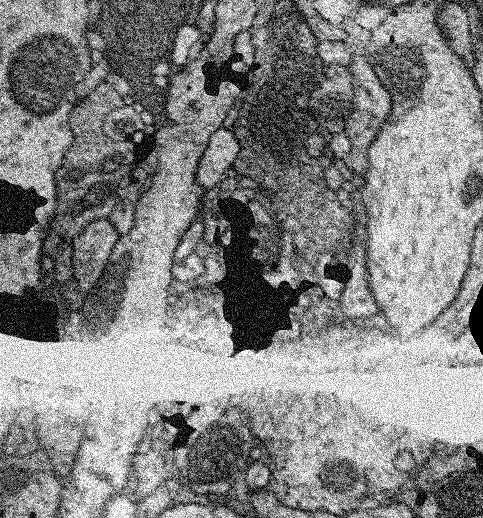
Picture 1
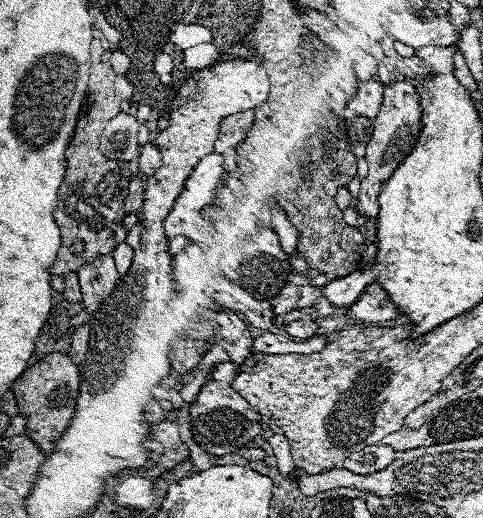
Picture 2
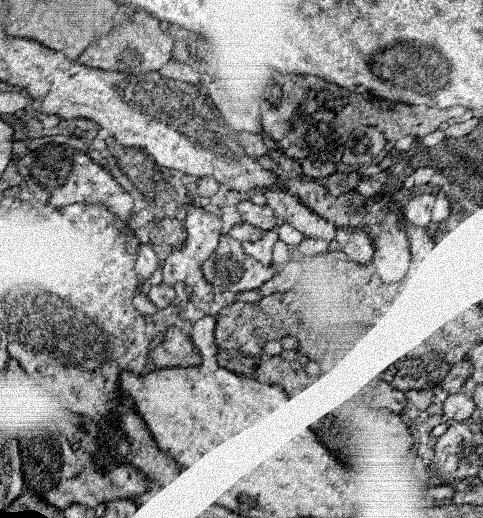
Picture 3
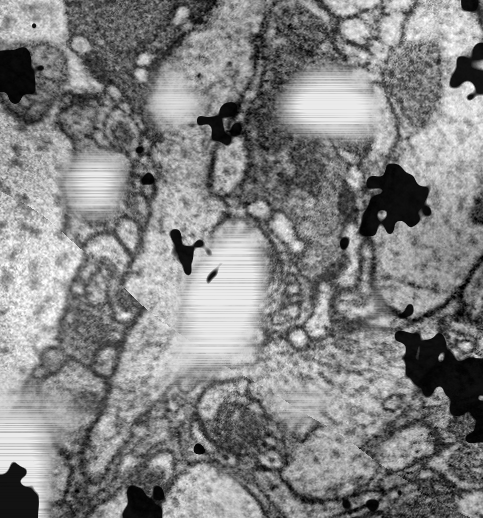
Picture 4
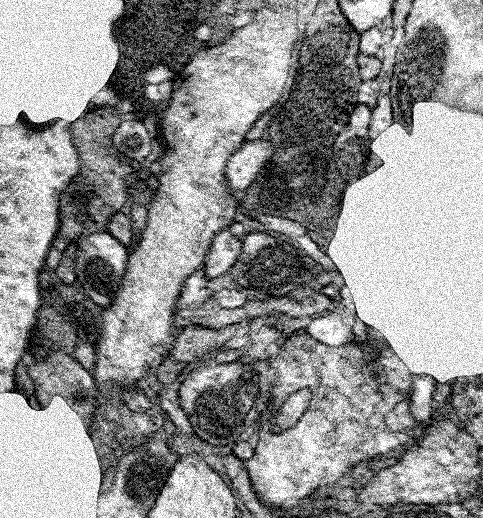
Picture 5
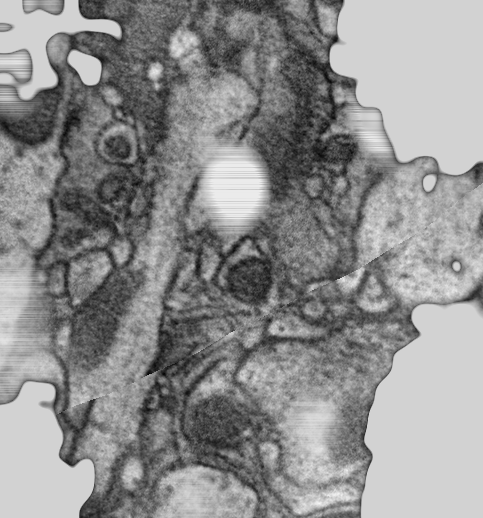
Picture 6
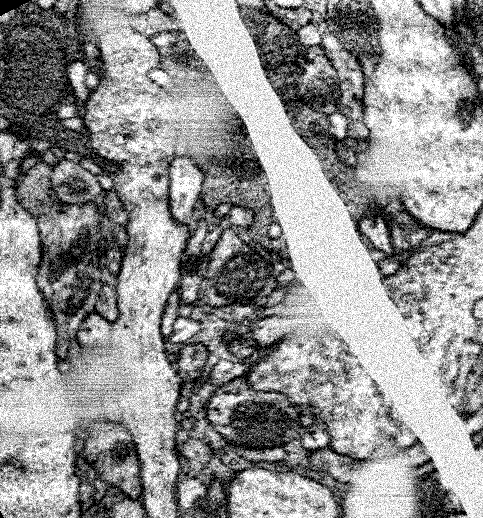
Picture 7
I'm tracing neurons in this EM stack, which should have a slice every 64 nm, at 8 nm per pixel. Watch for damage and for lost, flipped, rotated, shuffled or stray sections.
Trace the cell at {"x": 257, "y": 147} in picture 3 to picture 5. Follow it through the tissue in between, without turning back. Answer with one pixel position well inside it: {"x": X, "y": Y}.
{"x": 119, "y": 226}

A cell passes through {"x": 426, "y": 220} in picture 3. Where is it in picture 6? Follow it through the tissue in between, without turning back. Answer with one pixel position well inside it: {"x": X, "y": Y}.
{"x": 198, "y": 55}

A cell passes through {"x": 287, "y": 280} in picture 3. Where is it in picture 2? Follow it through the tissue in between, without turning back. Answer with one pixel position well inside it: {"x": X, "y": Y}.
{"x": 289, "y": 240}

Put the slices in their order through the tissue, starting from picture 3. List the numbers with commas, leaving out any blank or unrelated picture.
3, 2, 6, 1, 7, 4, 5

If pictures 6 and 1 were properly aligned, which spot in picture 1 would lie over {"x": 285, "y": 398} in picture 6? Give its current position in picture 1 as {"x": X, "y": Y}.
{"x": 277, "y": 416}

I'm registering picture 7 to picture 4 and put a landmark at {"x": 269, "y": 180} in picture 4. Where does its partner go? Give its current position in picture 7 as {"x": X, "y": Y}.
{"x": 225, "y": 184}

